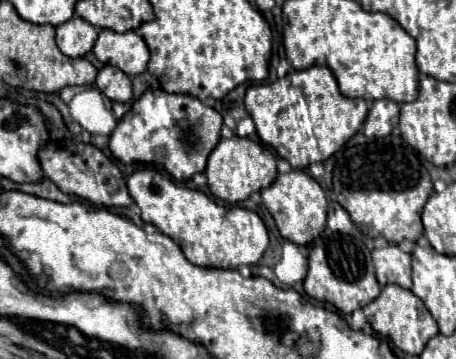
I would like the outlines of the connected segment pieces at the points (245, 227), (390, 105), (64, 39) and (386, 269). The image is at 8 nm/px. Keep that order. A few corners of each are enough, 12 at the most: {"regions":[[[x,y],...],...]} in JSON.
{"regions":[[[135,171],[141,219],[193,265],[255,265],[257,213],[217,205],[159,171]],[[373,101],[363,125],[367,137],[387,137],[399,123],[399,105]],[[75,15],[57,27],[67,57],[93,49],[99,31]],[[393,243],[373,249],[381,287],[411,289],[411,255]]]}

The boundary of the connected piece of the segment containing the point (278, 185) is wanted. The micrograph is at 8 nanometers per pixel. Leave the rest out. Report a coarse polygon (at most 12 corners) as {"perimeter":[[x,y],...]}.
{"perimeter":[[293,169],[261,189],[283,239],[307,245],[323,233],[327,197]]}

